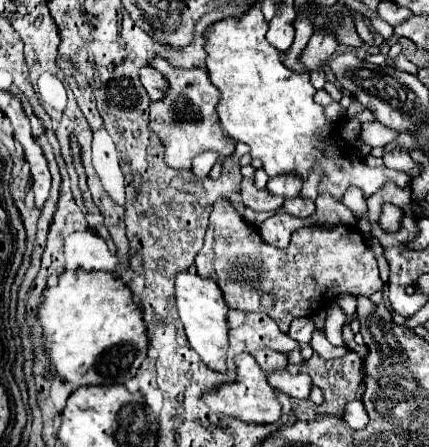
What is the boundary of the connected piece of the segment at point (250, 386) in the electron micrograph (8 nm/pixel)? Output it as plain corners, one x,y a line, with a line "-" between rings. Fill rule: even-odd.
240,353
234,359
236,363
236,379
224,385
218,385
216,389
206,391
200,399
216,413
230,415
238,421
246,423
276,423
280,419
280,403
276,401
274,391
268,387
264,379
264,371
256,363
256,359
250,353

